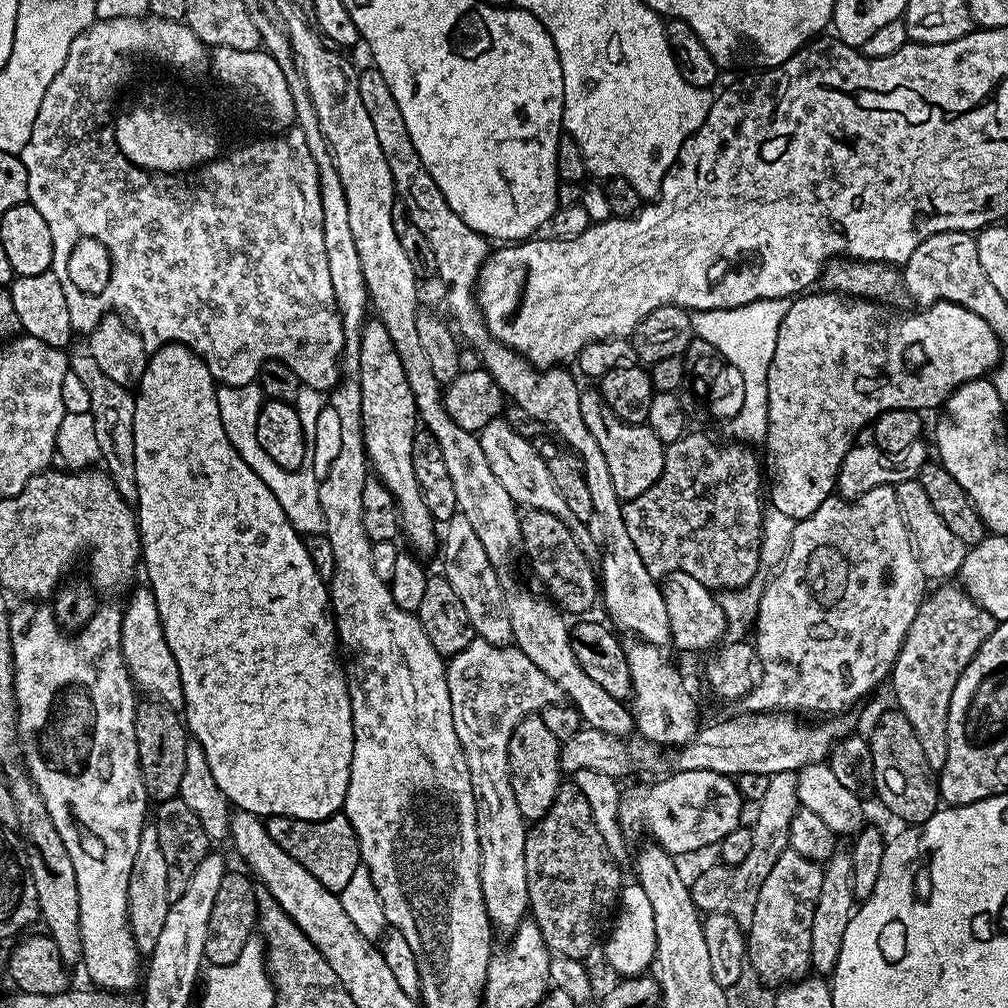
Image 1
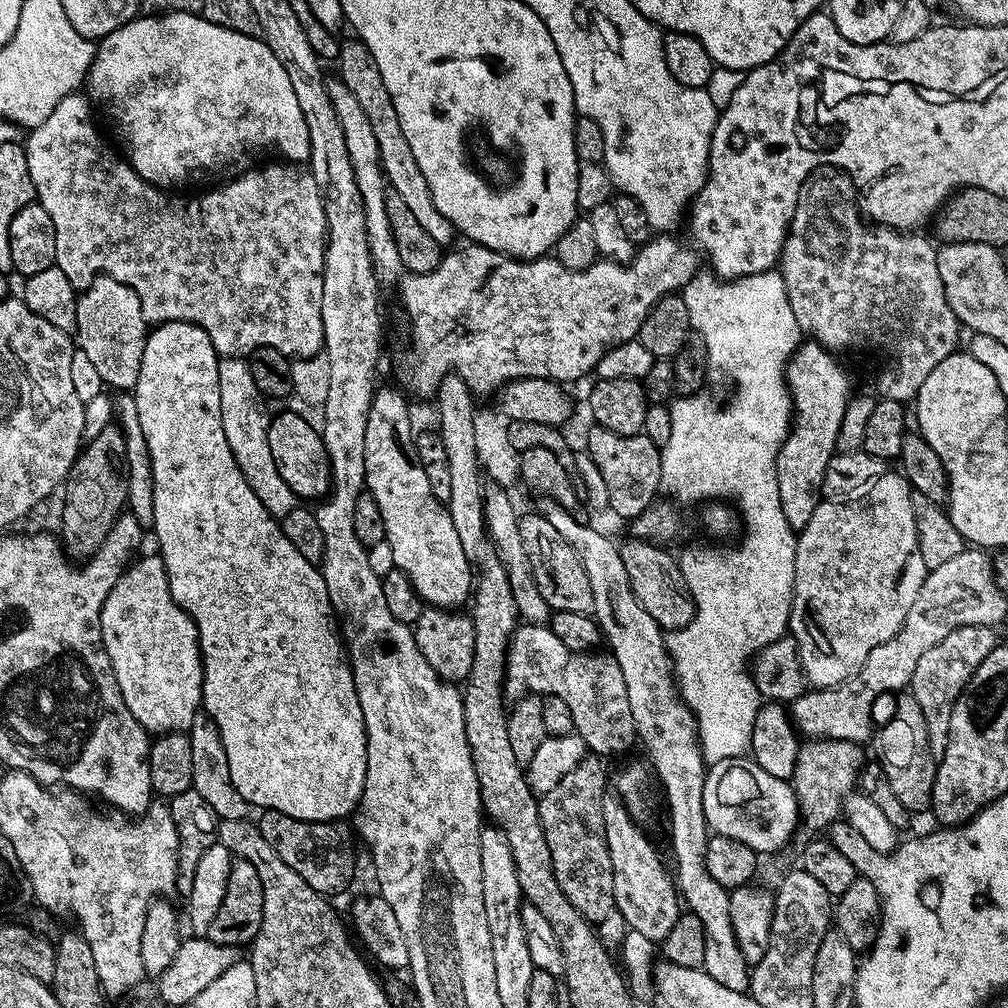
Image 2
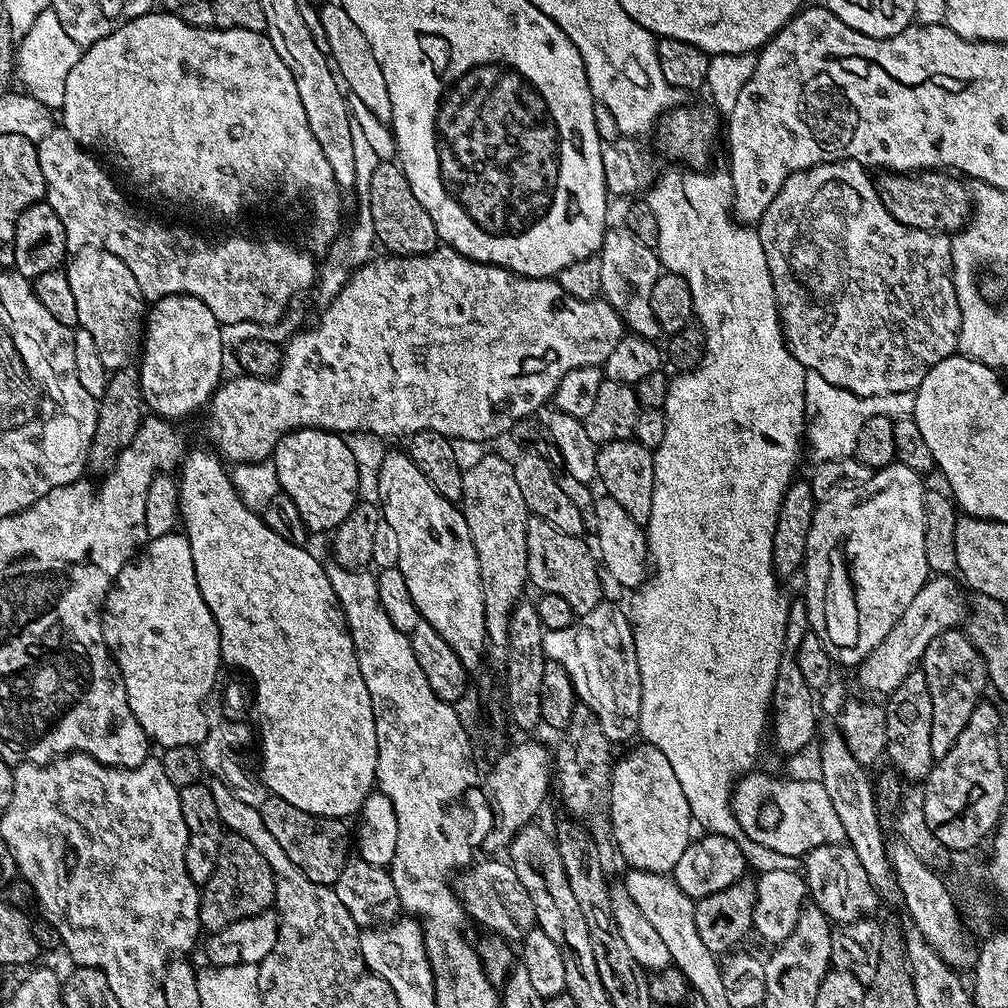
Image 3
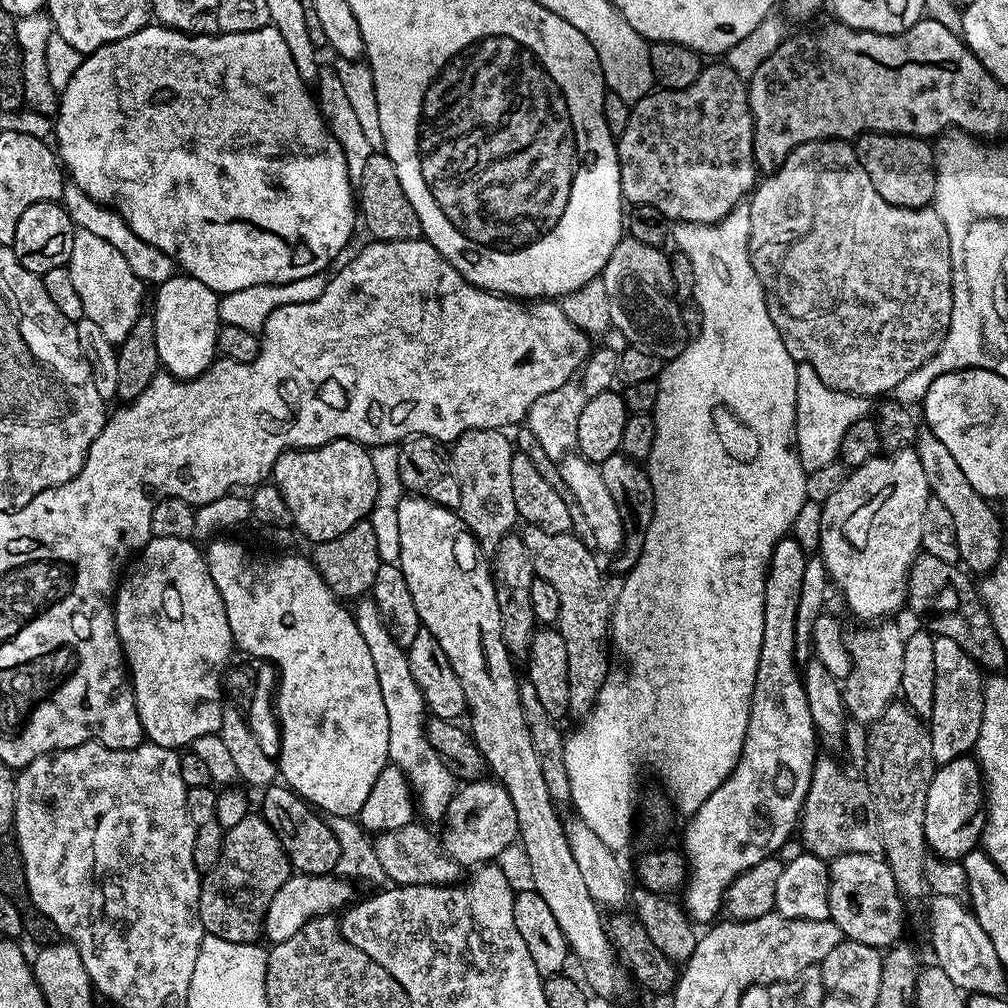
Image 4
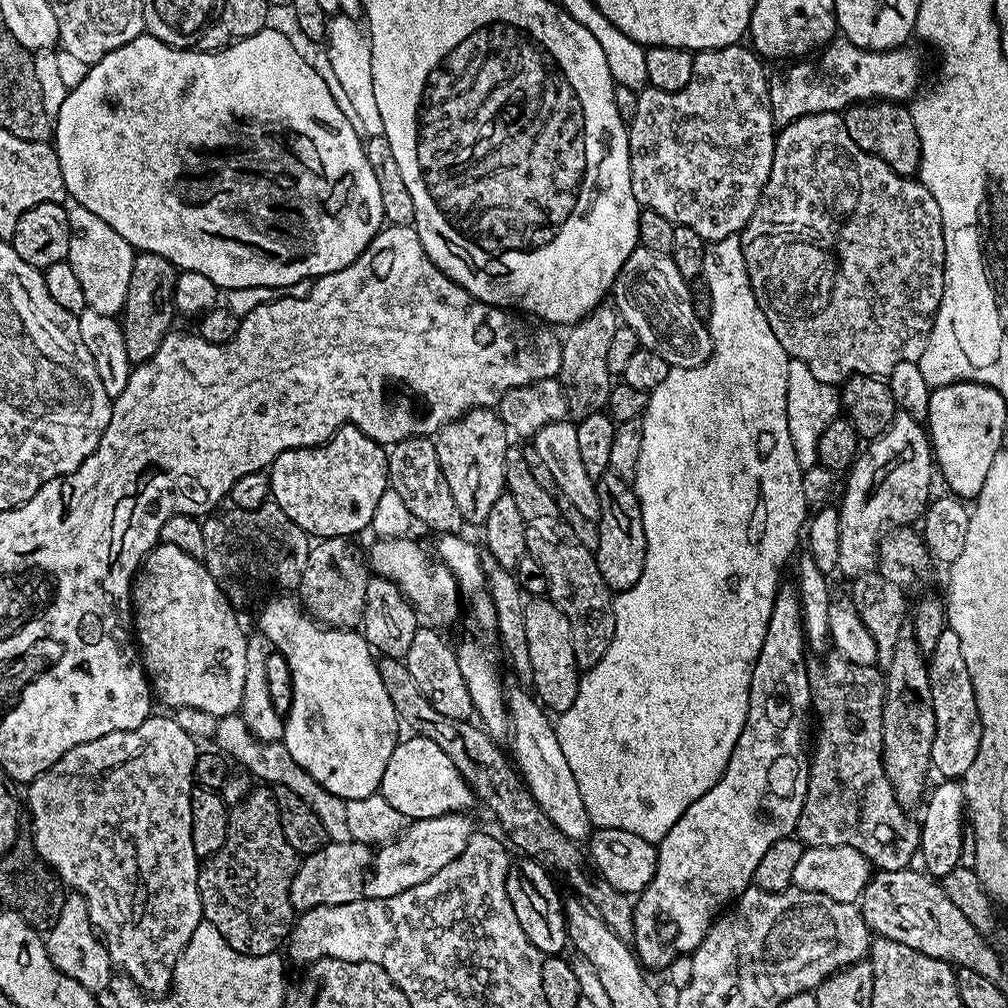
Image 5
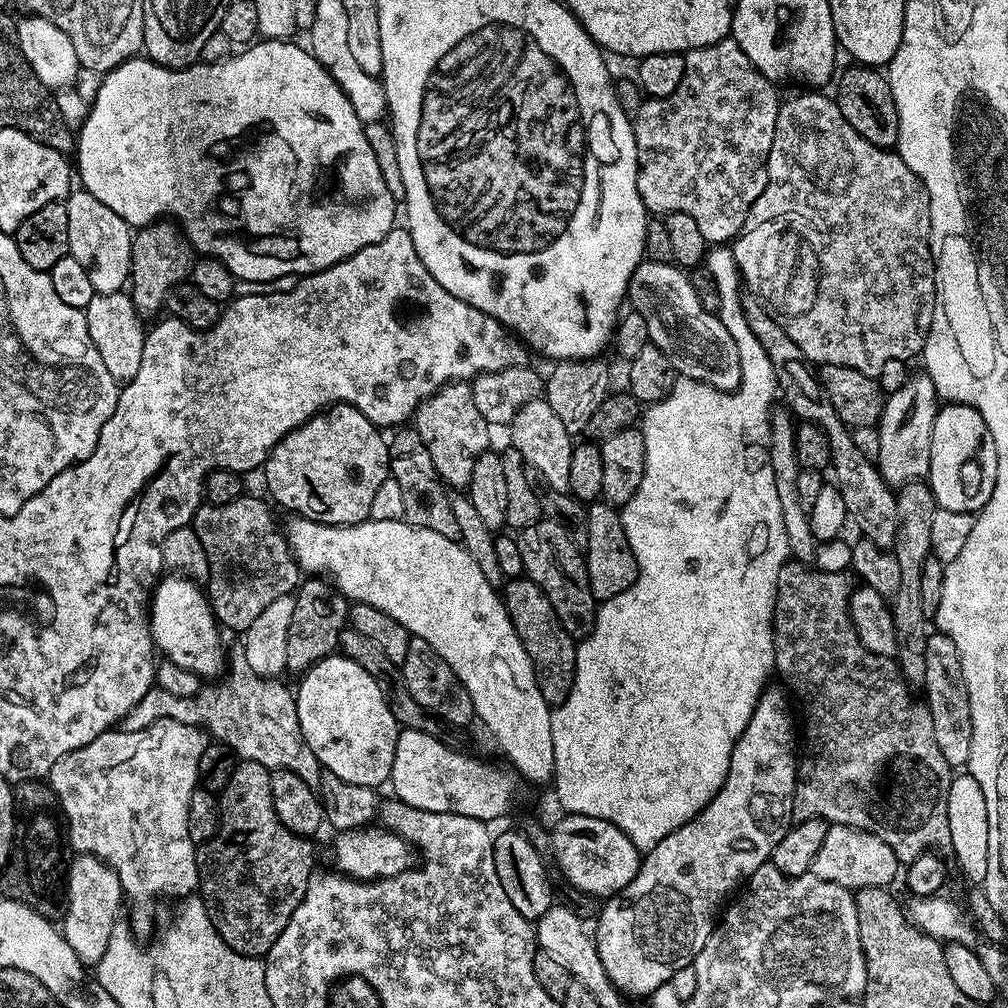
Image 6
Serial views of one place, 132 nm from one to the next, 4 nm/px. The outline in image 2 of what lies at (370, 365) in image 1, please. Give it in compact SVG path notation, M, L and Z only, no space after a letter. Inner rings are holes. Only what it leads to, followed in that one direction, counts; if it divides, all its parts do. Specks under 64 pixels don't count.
M380 386L372 394L372 405L366 418L364 443L366 491L372 495L374 502L378 502L378 510L382 510L384 538L388 541L390 550L394 550L396 567L408 575L414 590L425 605L456 610L461 607L460 603L464 599L464 603L469 599L473 591L474 568L466 550L462 550L462 538L458 538L458 530L454 530L454 522L450 522L445 501L434 498L434 490L430 490L430 482L426 482L426 470L422 470L422 462L418 462L416 457L416 436L414 431L412 432L412 420L408 417L405 393L401 392L396 388Z

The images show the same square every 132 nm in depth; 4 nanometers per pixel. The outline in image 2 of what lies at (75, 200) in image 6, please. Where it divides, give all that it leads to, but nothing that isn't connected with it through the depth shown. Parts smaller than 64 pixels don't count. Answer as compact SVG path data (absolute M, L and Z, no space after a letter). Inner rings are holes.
M97 275L77 295L75 343L79 351L90 358L98 369L98 378L109 389L135 389L138 382L138 370L142 370L142 350L146 350L146 338L150 325L142 314L142 302L138 294L113 276Z

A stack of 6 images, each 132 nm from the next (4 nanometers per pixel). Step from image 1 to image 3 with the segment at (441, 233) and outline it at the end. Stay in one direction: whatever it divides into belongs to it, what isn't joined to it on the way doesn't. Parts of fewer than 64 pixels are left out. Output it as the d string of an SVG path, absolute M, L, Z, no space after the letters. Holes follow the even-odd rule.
M321 3L319 9L322 30L326 30L327 55L343 87L350 93L352 100L362 102L368 107L374 114L374 118L381 120L384 125L391 125L390 90L386 86L386 78L382 74L382 66L378 58L374 58L374 50L370 50L370 42L366 42L366 34L358 30L358 25L350 19L350 14L346 14L346 10L342 10L340 3Z

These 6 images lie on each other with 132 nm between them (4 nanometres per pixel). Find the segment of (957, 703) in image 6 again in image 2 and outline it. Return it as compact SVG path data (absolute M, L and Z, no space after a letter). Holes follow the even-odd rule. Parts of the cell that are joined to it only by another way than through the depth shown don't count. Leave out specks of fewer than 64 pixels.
M983 624L982 626L962 626L954 630L954 634L946 634L938 646L926 650L914 669L910 694L918 707L922 709L922 718L926 718L926 734L930 742L932 756L937 762L944 756L946 742L950 738L950 714L954 714L954 706L962 694L962 690L970 682L974 670L997 646L997 629Z

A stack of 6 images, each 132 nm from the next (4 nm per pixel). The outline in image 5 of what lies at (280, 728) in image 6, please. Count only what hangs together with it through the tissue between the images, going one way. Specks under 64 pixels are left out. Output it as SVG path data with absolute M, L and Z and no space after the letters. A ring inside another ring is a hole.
M237 714L219 717L214 744L225 757L231 758L233 761L236 759L240 763L237 765L250 772L257 781L268 786L281 784L286 786L286 790L294 790L294 794L298 794L298 798L302 798L302 802L306 802L306 806L310 806L310 810L314 810L314 814L318 814L318 818L322 822L322 830L326 830L328 840L331 843L347 844L352 840L346 823L345 800L330 794L330 790L326 790L324 786L314 782L314 778L310 778L310 774L306 774L306 770L302 770L302 766L298 766L298 762L294 762L294 758L290 758L283 743L265 742L258 739L248 729L244 719Z

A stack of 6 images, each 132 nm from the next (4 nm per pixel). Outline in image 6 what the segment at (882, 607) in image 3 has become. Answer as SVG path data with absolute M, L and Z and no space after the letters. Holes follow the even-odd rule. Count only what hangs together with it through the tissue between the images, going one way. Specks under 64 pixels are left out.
M923 370L917 372L917 376L916 373L909 375L906 383L887 393L884 413L880 416L878 454L874 463L889 486L920 482L928 475L930 442L934 438L934 418L940 412L942 404L928 373Z

